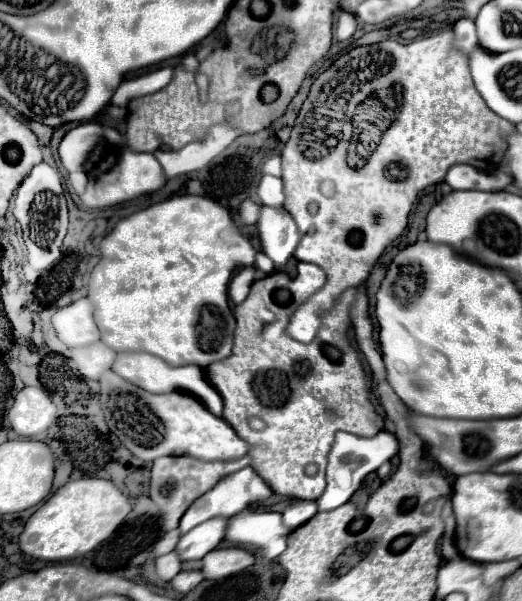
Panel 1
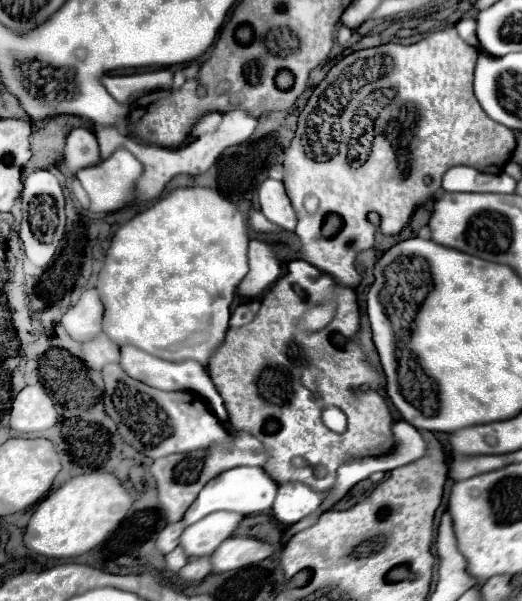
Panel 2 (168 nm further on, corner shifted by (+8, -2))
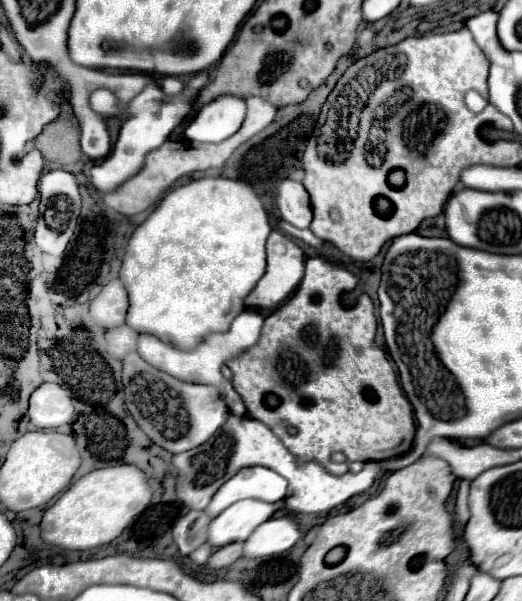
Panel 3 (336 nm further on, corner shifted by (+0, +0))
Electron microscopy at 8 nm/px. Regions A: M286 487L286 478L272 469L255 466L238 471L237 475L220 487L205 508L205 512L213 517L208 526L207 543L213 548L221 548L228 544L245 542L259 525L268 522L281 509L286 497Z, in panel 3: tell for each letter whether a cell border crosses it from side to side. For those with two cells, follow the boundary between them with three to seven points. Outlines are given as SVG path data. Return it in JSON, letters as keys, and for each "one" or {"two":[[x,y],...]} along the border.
{"A":{"two":[[281,503],[278,501],[266,502],[257,498],[244,498],[233,502],[213,518]]}}

